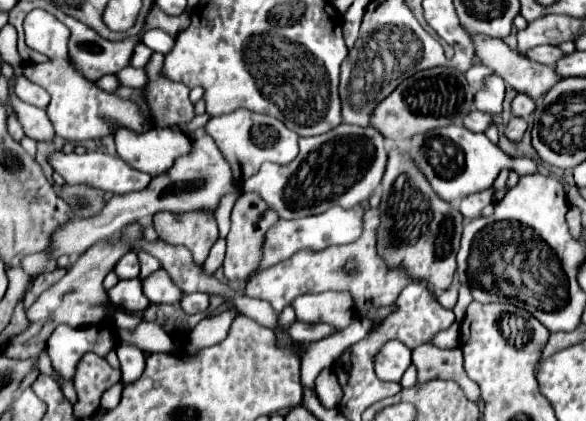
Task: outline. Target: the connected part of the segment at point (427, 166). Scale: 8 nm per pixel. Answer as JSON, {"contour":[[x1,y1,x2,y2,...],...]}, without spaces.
{"contour":[[445,126,435,128,423,136,411,138,407,154,417,162,433,190,449,202,459,202,471,192,481,192,493,186,497,174,507,168,515,170,519,176,537,174,537,164,529,158,509,158,501,148,497,148,485,134,475,134,465,126]]}

